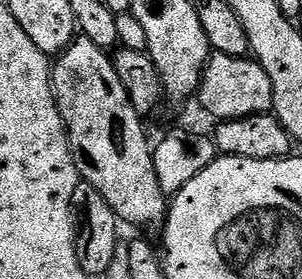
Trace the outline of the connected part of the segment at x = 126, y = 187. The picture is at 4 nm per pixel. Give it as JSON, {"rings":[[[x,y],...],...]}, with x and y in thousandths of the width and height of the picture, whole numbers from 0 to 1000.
{"rings":[[[281,136],[245,140],[175,219],[166,305],[199,423],[219,441],[262,634],[338,699],[407,806],[546,806],[556,710],[530,681],[530,638],[517,638],[503,516],[483,505],[474,419],[450,409],[424,323],[397,308],[397,265],[384,265],[354,176]]]}

